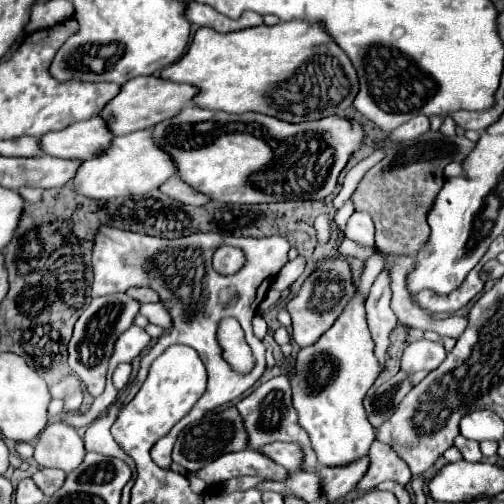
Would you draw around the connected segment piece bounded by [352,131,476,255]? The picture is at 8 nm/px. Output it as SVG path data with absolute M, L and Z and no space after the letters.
M426 131L412 143L394 143L388 147L386 157L364 175L352 195L356 209L372 215L376 223L376 245L382 251L416 255L422 249L428 241L430 227L418 227L418 221L426 221L426 215L446 181L444 167L452 161L464 163L474 147L476 143L466 137L446 137L440 131Z

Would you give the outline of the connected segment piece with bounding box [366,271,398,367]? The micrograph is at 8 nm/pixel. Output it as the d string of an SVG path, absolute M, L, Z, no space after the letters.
M382 271L378 275L378 279L374 281L370 295L366 299L368 329L370 329L372 339L376 343L376 355L380 359L382 367L384 367L384 355L386 355L386 349L388 349L388 335L398 321L396 315L392 315L390 297L392 297L392 289L390 289L390 283L388 283L388 273Z

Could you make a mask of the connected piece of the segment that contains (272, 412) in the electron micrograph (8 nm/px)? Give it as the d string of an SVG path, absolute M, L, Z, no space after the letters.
M278 375L278 377L262 383L254 393L240 399L236 403L236 407L242 415L244 429L248 433L248 447L250 449L260 449L260 447L274 443L274 441L304 443L304 447L308 447L308 471L316 469L316 465L318 465L316 453L312 451L312 447L308 443L308 433L302 431L302 427L296 419L296 409L292 407L292 393L290 393L290 383L288 383L286 375Z

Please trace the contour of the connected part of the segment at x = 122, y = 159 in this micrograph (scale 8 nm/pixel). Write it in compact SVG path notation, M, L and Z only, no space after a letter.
M136 131L124 137L114 137L112 147L98 155L96 159L88 159L78 169L72 187L90 199L112 199L124 195L144 195L148 191L158 189L170 177L176 175L176 163L168 151L164 151L154 139L152 131Z

